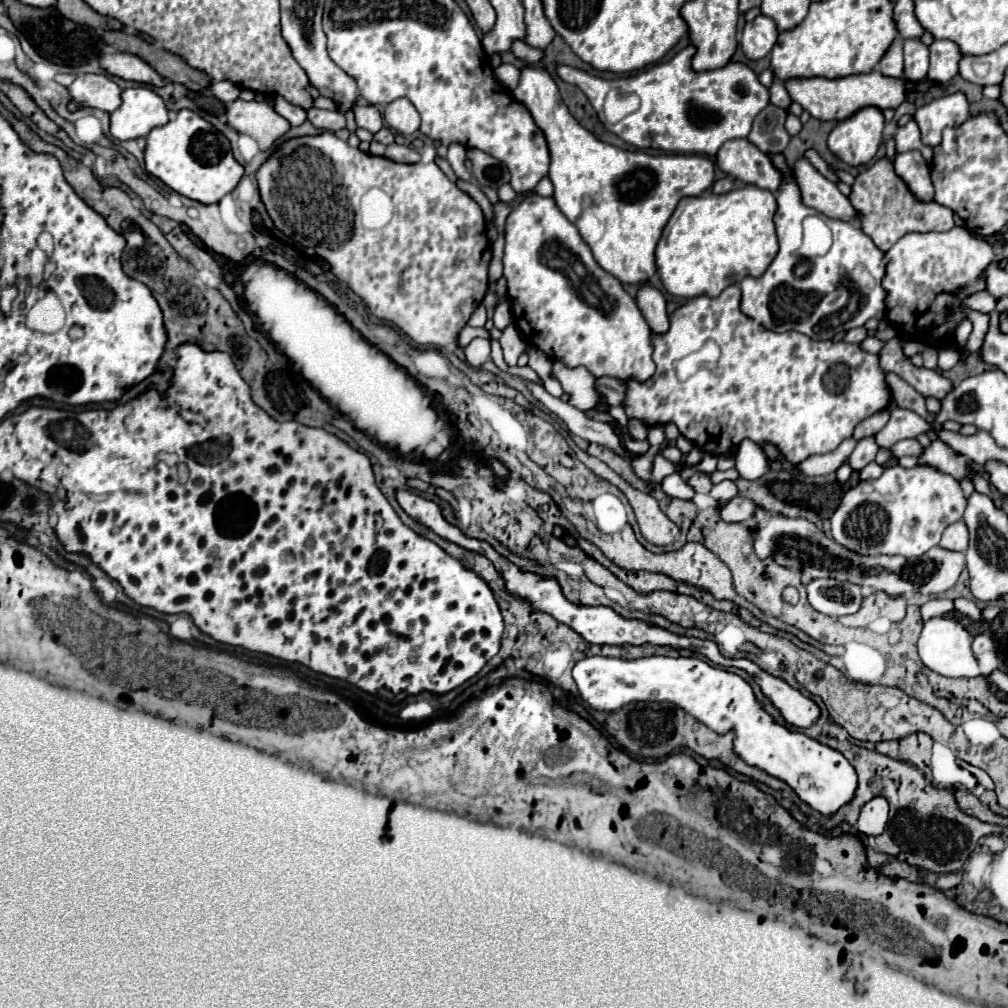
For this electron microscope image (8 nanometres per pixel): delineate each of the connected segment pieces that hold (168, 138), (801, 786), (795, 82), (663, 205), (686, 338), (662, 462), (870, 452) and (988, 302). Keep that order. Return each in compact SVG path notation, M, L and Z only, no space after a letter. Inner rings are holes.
M180 110L176 120L154 128L146 144L146 170L182 196L202 204L216 204L236 188L244 168L234 160L228 138L192 110Z
M592 656L592 658L584 658L584 660L576 662L572 676L578 684L580 696L596 710L614 712L634 700L654 700L654 702L668 700L668 702L684 708L688 714L692 714L696 720L700 720L702 724L706 724L710 730L714 730L718 734L726 734L726 732L734 730L734 752L746 764L762 768L770 776L784 780L790 788L794 788L794 792L800 796L800 800L804 800L808 806L812 806L820 814L826 814L826 816L834 814L842 804L850 802L854 796L858 782L856 782L856 772L850 766L850 762L838 750L824 746L818 740L814 740L802 732L792 732L786 726L780 726L756 700L752 686L734 672L710 666L708 662L698 660L694 656L678 656L678 658L650 656L650 658L638 658L638 660Z
M870 72L870 74L858 74L858 76L844 76L844 78L790 78L784 82L790 98L798 102L804 110L808 110L814 118L818 120L844 120L846 116L852 116L858 108L864 106L878 106L880 110L884 108L898 108L898 104L906 98L906 92L918 88L918 90L928 90L930 84L914 84L908 82L904 84L902 78L886 78L880 72Z
M522 66L520 82L512 90L512 96L526 104L538 128L542 128L548 148L550 148L550 174L548 178L554 184L554 200L564 216L578 228L584 242L590 246L594 260L622 284L644 284L650 280L656 268L656 244L662 236L666 222L676 210L678 202L688 196L702 196L714 182L714 164L708 156L700 154L646 154L646 152L626 152L612 144L598 140L592 132L582 128L578 120L568 112L566 104L560 98L558 86L550 72L540 66Z
M728 286L716 298L698 296L678 308L670 316L670 332L666 332L666 336L652 336L652 344L656 374L646 380L646 384L628 380L624 404L628 418L640 418L648 426L674 422L682 436L686 436L690 442L696 442L700 450L716 456L732 454L744 438L750 438L756 444L774 444L780 448L786 460L798 464L812 454L824 454L838 448L840 442L852 436L852 430L858 422L884 410L890 402L890 390L884 380L884 372L878 366L876 354L862 352L858 344L810 340L800 332L766 332L748 316L742 316L738 286ZM708 340L714 340L720 346L716 370L702 368L686 382L680 382L672 366L674 360L680 360L682 354L696 352Z
M656 454L654 462L652 462L652 480L662 482L666 476L670 476L674 472L684 472L686 468L688 468L688 464L684 464L684 462L676 464L676 462L666 460L662 454Z
M874 436L862 438L862 440L856 444L854 452L850 454L850 466L852 466L852 470L862 470L866 464L874 462L878 450L880 450L880 446L876 444Z
M985 290L972 294L972 296L964 299L962 304L964 304L966 308L972 308L973 310L988 314L995 310L996 299Z

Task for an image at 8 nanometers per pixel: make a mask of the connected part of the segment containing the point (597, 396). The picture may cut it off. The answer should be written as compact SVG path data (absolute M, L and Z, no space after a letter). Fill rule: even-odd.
M556 360L552 364L552 376L560 382L562 390L570 396L570 404L582 412L596 410L596 406L604 404L606 406L606 396L598 392L596 388L596 378L584 368L570 368L564 362Z

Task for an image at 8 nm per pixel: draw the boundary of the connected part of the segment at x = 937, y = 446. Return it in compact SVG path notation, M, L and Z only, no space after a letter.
M934 440L926 448L926 452L918 458L918 462L926 464L926 466L934 466L940 472L952 474L958 480L966 476L966 458L962 454L956 454L950 446L942 444L940 440Z

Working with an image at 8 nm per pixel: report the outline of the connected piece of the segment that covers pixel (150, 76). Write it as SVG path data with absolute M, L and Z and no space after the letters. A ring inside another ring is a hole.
M106 52L102 54L102 68L112 74L120 76L124 80L150 84L150 86L164 86L166 78L162 78L150 64L146 64L142 58L134 54L124 52Z

